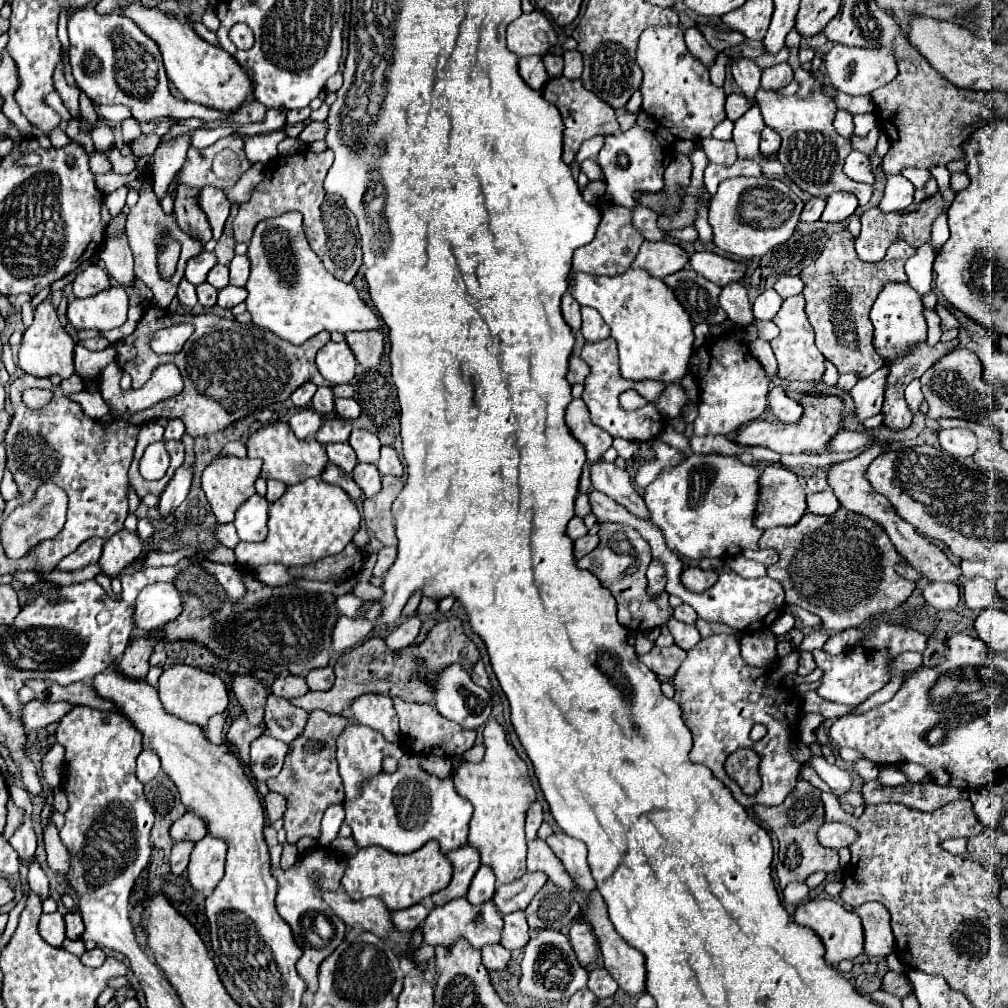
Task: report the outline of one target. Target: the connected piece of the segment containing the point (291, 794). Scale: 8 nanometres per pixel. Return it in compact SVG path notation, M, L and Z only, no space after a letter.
M313 711L309 713L307 727L301 737L297 737L289 753L285 757L285 765L277 777L271 777L267 781L271 791L277 791L285 795L287 799L287 809L283 813L285 821L285 831L287 831L287 841L297 843L301 837L319 837L319 827L321 827L321 817L329 805L343 803L345 791L343 791L343 781L337 771L337 761L335 761L335 741L337 735L353 721L353 717L343 717L343 715L329 715L325 711Z

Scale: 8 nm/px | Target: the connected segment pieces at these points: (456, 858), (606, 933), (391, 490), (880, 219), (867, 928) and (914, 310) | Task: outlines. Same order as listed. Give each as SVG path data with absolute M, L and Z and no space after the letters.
M463 845L461 849L453 849L453 851L447 853L447 857L453 865L453 879L451 879L449 887L445 887L439 893L431 895L435 905L445 905L451 899L465 897L467 889L471 885L471 879L473 879L473 875L477 873L477 869L481 865L477 849L473 849L471 845Z
M593 889L587 897L587 903L585 903L585 909L583 909L583 917L593 925L593 931L595 935L599 937L599 947L601 947L601 957L603 957L603 965L605 969L611 973L611 977L619 983L619 987L629 993L629 995L635 995L635 993L641 993L645 991L645 961L643 961L643 953L637 951L635 947L631 947L625 939L619 937L619 933L613 929L613 923L609 921L607 917L607 905L601 897L601 893L597 889Z
M385 475L381 477L381 491L369 499L363 501L363 513L367 527L371 529L373 537L379 539L385 547L397 545L395 537L395 525L393 525L393 515L391 515L391 505L395 497L401 493L405 481L401 477Z
M935 193L927 201L919 203L913 211L907 211L903 215L901 213L881 213L879 207L867 209L861 215L861 233L855 239L855 251L857 251L857 255L863 261L881 261L881 257L885 257L885 253L887 253L887 247L895 239L905 239L911 247L925 245L929 241L931 225L943 213L943 209L945 209L945 199L943 199L941 193Z
M865 903L851 909L861 917L865 933L865 955L869 957L887 957L893 953L895 937L891 931L889 911L881 903Z
M887 283L871 309L871 323L875 327L875 347L883 357L905 355L911 343L927 339L927 323L921 315L921 295L909 283Z

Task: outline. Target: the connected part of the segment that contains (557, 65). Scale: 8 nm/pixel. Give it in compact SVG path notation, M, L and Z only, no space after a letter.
M545 55L543 57L543 63L545 63L545 69L547 69L547 75L553 79L553 77L561 77L563 73L563 57L561 55Z

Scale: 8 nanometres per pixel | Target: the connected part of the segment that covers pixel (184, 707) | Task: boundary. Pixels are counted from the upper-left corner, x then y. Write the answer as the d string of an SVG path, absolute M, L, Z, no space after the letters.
M173 665L173 667L165 669L163 675L159 677L157 691L159 691L159 699L161 699L163 707L169 713L181 717L183 721L199 725L205 735L207 735L207 721L213 715L223 713L229 705L227 685L217 675L197 669L197 667L189 667L189 665Z

